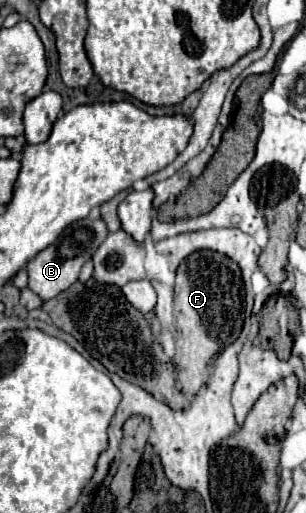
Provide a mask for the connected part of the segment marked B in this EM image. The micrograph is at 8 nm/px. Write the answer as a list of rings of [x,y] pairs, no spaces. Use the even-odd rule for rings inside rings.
[[[83,218],[75,224],[71,224],[69,228],[65,228],[51,246],[41,250],[27,264],[29,290],[33,290],[43,300],[51,300],[57,294],[61,294],[63,290],[67,290],[73,282],[77,282],[81,266],[85,264],[85,260],[89,260],[95,254],[97,246],[105,240],[105,236],[107,236],[107,224],[101,218]]]

